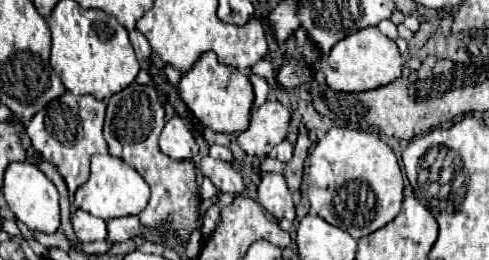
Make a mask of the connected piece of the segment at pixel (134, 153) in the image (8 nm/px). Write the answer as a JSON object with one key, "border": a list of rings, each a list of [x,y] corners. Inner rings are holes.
{"border":[[[132,83],[120,93],[112,95],[106,109],[104,137],[108,141],[110,155],[116,155],[130,163],[150,185],[152,197],[148,207],[138,215],[140,223],[150,229],[170,227],[176,229],[180,239],[188,239],[194,227],[202,225],[202,215],[198,213],[198,197],[196,197],[196,175],[194,163],[190,159],[174,161],[166,157],[158,147],[160,131],[166,123],[164,105],[158,99],[158,93],[152,85]]]}

